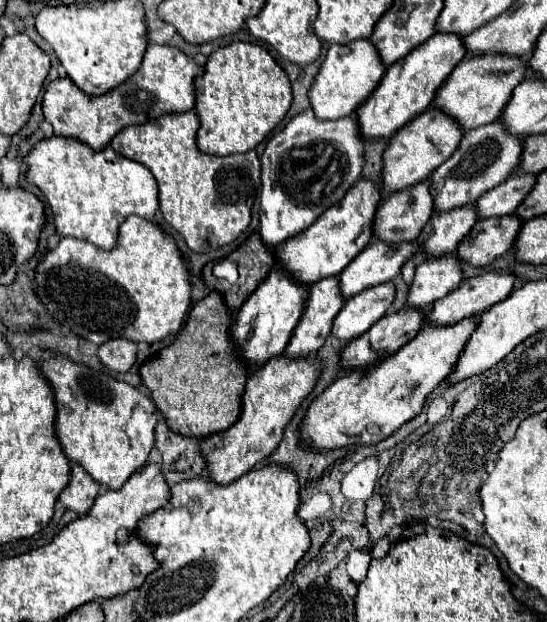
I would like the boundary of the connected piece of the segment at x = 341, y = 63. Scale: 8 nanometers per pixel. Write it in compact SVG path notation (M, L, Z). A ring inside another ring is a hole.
M357 40L353 44L333 44L327 50L327 58L321 64L311 88L309 102L317 120L337 120L345 116L353 116L357 106L375 90L385 66L377 56L377 50L369 40Z

